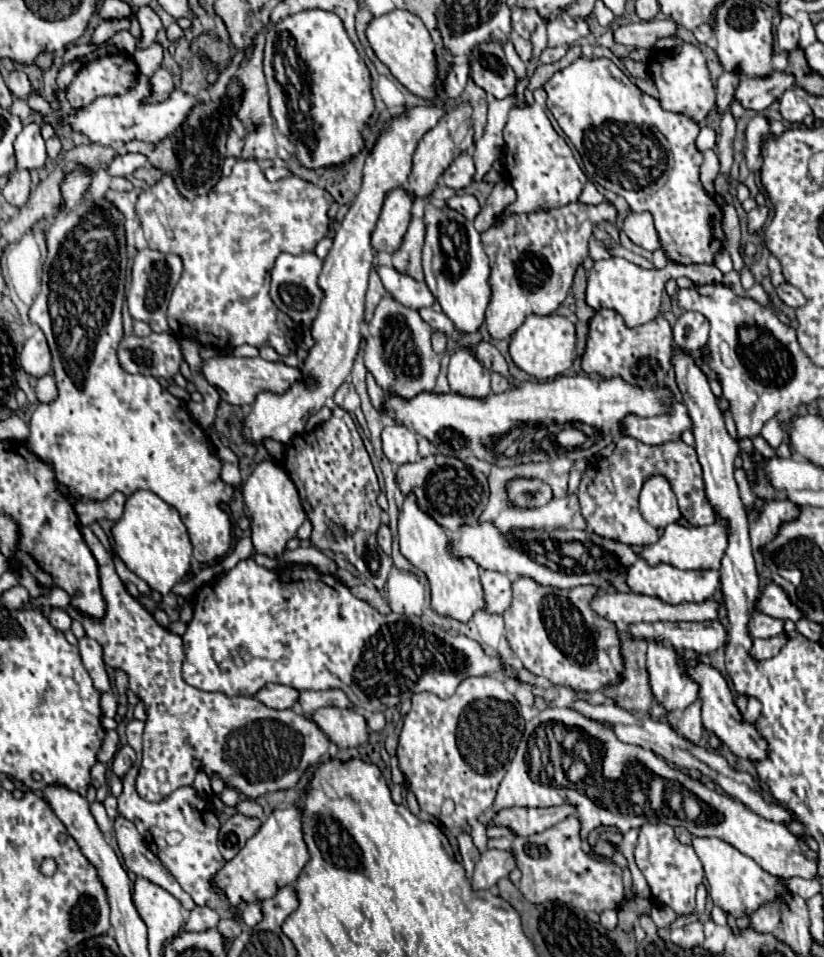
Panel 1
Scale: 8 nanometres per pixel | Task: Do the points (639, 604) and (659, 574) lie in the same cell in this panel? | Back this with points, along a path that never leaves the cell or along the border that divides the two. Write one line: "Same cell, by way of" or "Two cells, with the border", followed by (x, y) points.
Two cells, with the border (628, 590), (632, 590), (634, 593), (643, 593), (647, 596), (659, 597), (659, 600), (664, 600), (670, 605), (685, 602), (698, 604), (708, 599)

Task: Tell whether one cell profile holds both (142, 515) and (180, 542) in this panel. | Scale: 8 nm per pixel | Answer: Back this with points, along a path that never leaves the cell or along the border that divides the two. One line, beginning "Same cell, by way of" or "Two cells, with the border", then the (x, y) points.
Same cell, by way of (165, 538)

